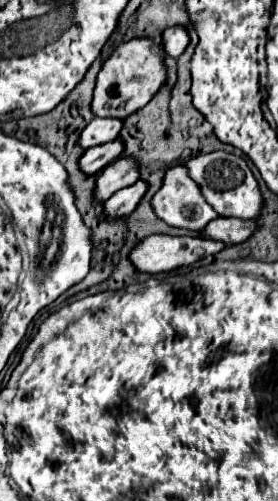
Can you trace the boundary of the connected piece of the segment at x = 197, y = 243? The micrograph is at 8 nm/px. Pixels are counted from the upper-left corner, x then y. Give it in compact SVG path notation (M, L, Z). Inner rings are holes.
M150 235L146 237L132 253L130 259L142 273L168 273L178 267L188 267L196 261L200 261L206 255L216 255L226 245L218 243L214 239L202 239L202 237L170 237L170 235Z

